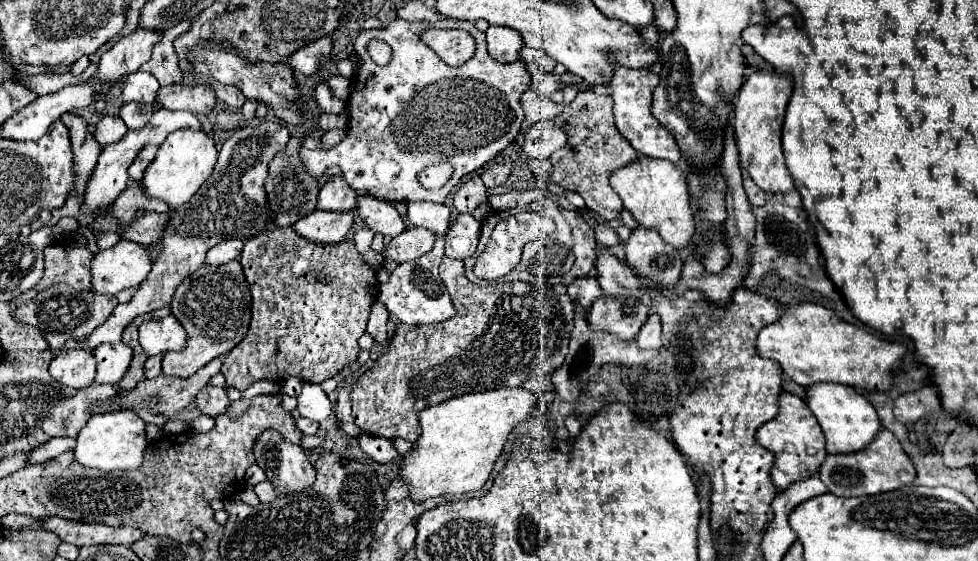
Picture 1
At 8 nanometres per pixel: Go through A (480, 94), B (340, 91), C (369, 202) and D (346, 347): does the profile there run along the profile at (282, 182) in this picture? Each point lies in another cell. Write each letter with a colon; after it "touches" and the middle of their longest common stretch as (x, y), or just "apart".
A: touches (304, 166)
B: apart
C: apart
D: touches (282, 227)

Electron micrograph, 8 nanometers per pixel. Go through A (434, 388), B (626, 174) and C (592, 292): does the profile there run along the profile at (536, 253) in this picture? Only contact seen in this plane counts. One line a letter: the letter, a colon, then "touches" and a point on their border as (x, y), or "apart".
A: touches (538, 284)
B: apart
C: touches (580, 277)

